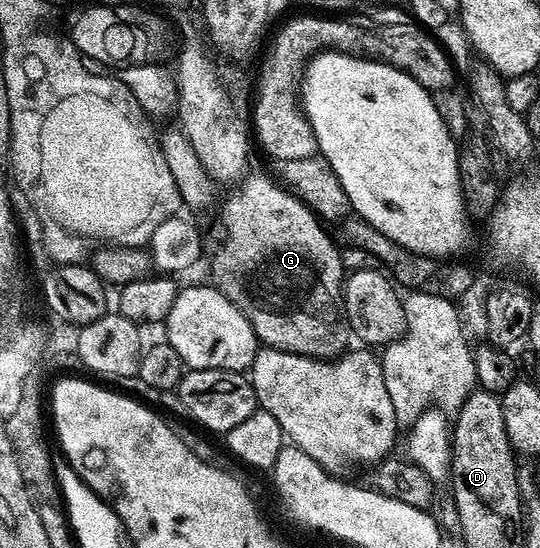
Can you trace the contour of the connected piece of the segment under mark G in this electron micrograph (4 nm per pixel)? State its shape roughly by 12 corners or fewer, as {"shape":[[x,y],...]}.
{"shape":[[279,181],[224,206],[211,281],[265,347],[350,346],[346,262]]}

